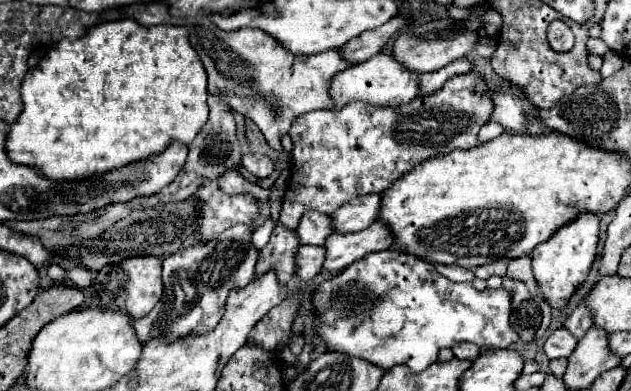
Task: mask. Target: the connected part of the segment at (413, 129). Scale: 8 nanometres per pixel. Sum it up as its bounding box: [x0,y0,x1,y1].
[280,72,492,230]

